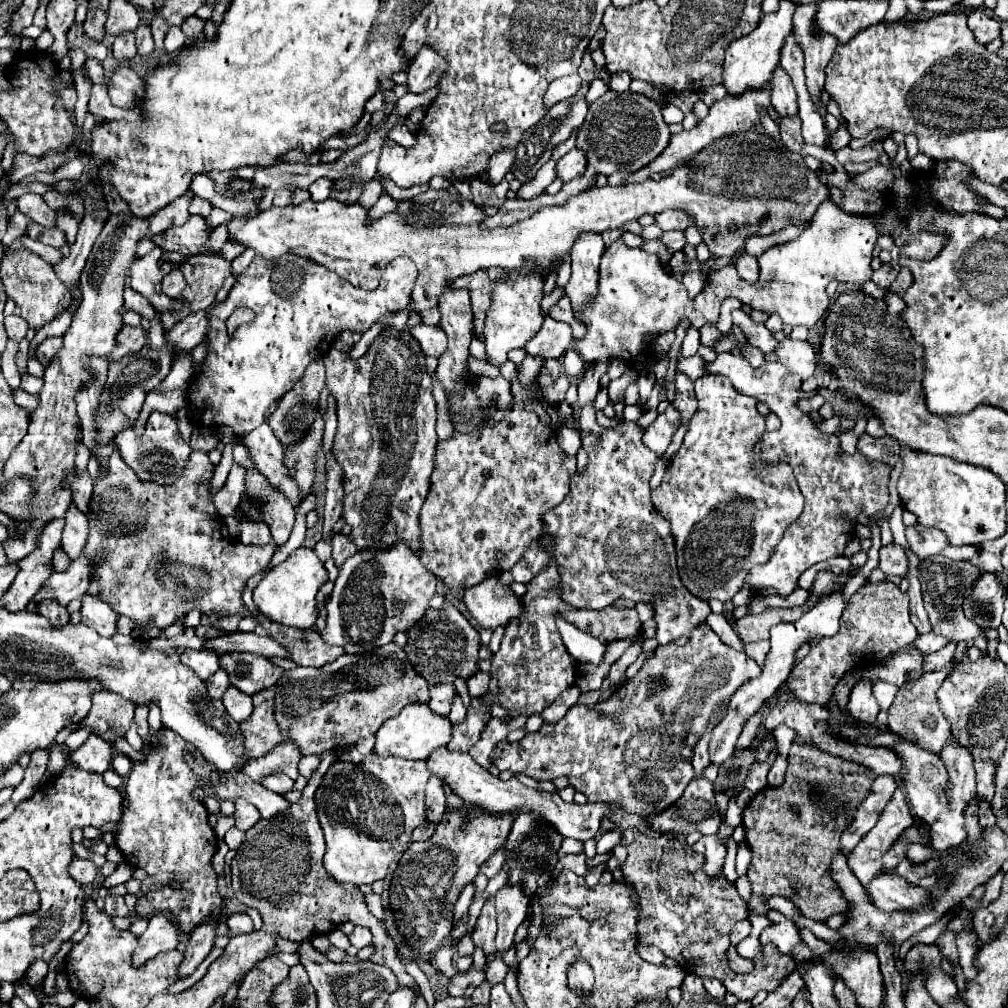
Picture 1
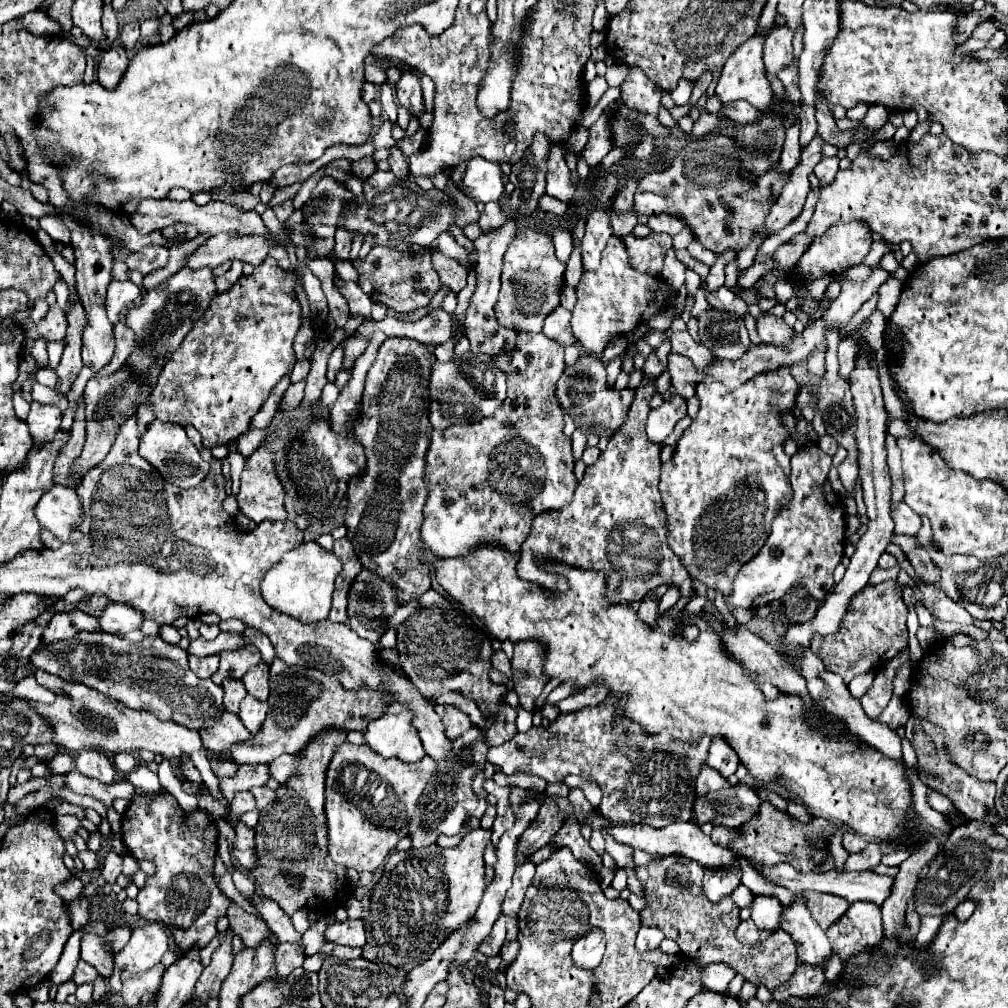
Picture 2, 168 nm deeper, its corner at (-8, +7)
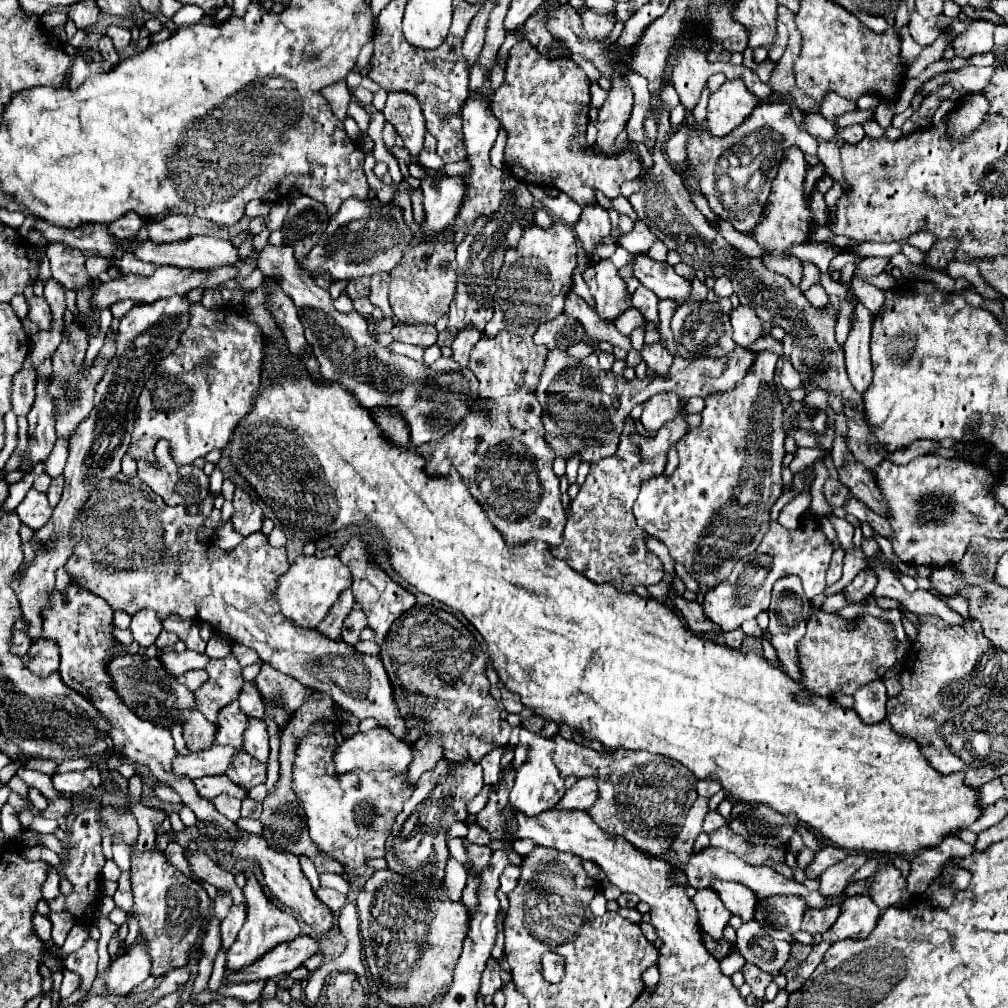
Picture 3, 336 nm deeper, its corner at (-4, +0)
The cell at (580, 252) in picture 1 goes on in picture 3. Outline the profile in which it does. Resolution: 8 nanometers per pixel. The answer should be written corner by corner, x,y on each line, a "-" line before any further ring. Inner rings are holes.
594,203
592,207
584,207
580,221
574,225
574,231
582,241
584,249
592,251
600,243
600,239
610,235
608,211
602,209
598,203

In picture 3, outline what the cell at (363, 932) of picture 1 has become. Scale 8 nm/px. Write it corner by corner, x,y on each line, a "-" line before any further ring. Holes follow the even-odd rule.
302,935
292,943
280,943
272,951
264,953
256,963
244,967
244,971
226,971
222,977
222,985
226,983
252,983
252,981
268,981
280,977
284,973
294,971
304,963
310,955
318,951
314,939

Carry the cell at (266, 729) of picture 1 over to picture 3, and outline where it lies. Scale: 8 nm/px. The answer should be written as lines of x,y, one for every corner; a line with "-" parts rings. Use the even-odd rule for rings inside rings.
190,709
188,717
182,721
184,739
188,743
190,751
202,751
212,745
212,739
216,735
216,727
204,719
204,715
198,709

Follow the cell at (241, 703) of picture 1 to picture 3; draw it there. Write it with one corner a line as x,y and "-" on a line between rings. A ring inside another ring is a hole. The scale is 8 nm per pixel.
250,719
250,727
244,733
244,751
264,765
268,763
268,755
270,755
268,733
266,733
266,725
260,723
258,719

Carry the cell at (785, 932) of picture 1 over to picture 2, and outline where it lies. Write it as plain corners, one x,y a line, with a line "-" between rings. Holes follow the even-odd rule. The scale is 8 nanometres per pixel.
756,896
752,902
752,920
760,930
764,928
768,928
770,932
778,930
782,912
784,906
774,896

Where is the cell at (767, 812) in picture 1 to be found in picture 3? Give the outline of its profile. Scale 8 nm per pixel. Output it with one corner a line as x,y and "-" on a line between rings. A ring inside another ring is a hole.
828,905
824,909
808,909
802,919
802,931
808,931
810,935
824,933
832,923
836,921
836,915
840,915
838,905

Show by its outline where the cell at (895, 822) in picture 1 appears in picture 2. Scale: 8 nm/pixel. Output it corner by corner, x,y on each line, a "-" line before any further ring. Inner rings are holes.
871,844
861,852
850,854
846,860
844,870
872,870
874,866
880,864
883,854
880,853
879,846

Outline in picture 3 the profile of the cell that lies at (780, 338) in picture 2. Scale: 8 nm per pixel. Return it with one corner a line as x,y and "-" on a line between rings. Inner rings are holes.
736,307
730,311
730,323
732,323
732,339
740,345
740,347
746,347
750,345
752,341
760,339
764,329
762,329
762,321
756,317
754,309
750,307

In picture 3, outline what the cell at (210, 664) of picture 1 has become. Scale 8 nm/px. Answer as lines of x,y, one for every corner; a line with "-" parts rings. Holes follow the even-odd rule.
198,669
198,671
186,671
184,675
180,675
176,681
182,683
186,689
190,691
196,691
204,681
208,679
208,673
204,669

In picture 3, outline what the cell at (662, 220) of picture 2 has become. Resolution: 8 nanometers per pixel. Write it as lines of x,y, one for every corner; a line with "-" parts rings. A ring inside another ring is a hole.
636,221
634,229
630,233
624,233
620,237
620,247
624,247
628,253
648,253
648,249
654,245
656,235
646,227
644,221

